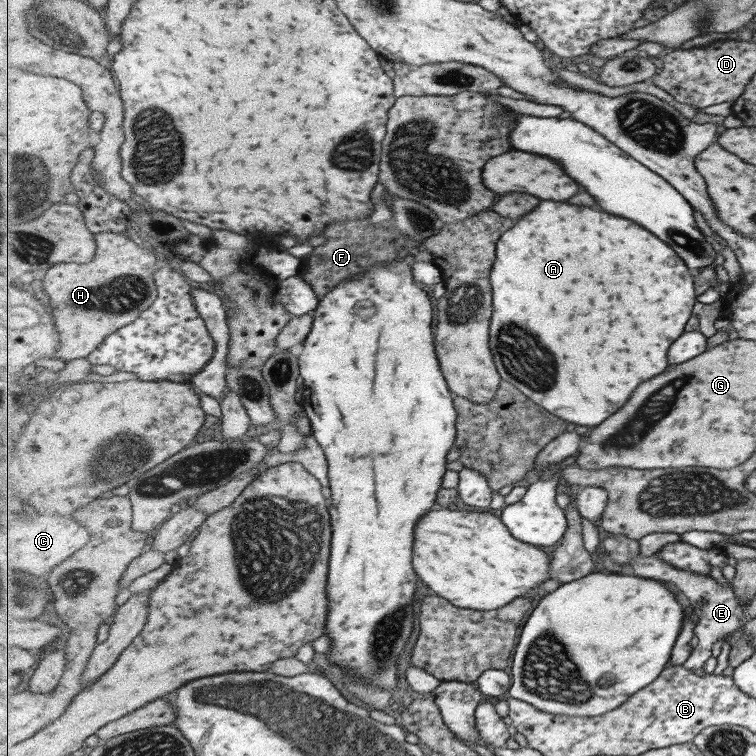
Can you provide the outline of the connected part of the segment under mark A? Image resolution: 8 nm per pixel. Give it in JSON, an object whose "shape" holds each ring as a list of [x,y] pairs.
{"shape":[[[543,200],[541,206],[519,220],[519,224],[505,232],[497,243],[497,268],[493,268],[493,296],[495,296],[495,314],[493,314],[493,356],[497,356],[497,368],[503,376],[503,380],[510,382],[515,388],[519,388],[523,394],[527,394],[531,400],[544,406],[548,412],[573,422],[578,429],[582,430],[587,426],[599,426],[609,416],[613,416],[619,408],[627,404],[627,400],[633,396],[637,386],[641,382],[647,382],[649,378],[655,378],[663,374],[669,368],[667,352],[671,344],[683,336],[687,322],[691,320],[693,306],[697,304],[697,292],[693,276],[677,256],[672,246],[659,240],[653,232],[645,230],[643,226],[607,214],[603,210],[573,206],[567,202],[553,202]]]}

